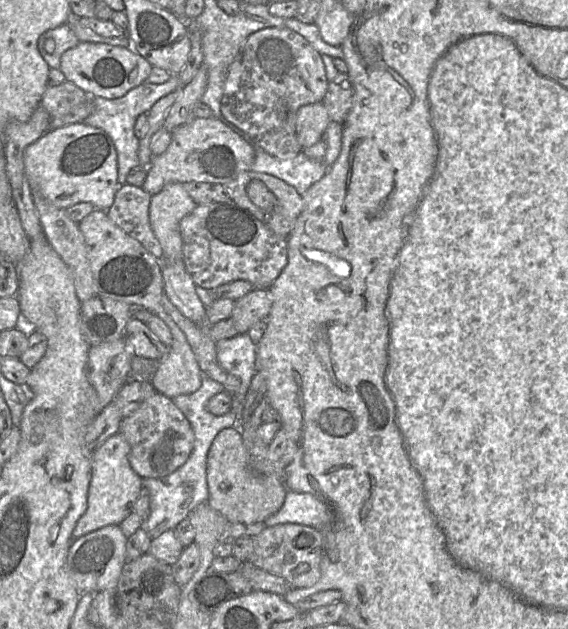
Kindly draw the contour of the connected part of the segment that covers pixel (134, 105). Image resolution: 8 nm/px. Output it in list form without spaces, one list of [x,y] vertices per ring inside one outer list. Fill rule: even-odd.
[[[172,75],[171,78],[163,84],[144,82],[117,99],[93,98],[93,110],[83,123],[104,130],[111,138],[117,153],[117,182],[119,185],[127,184],[126,177],[128,172],[133,168],[140,167],[138,159],[139,139],[134,134],[136,119],[141,114],[147,114],[159,99],[171,92],[179,90],[180,87],[179,76]]]

